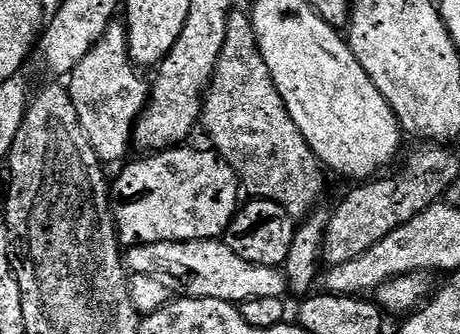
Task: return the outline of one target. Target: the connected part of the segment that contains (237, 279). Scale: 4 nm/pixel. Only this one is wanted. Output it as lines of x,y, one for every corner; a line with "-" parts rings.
223,240
132,246
126,251
125,265
131,274
157,274
172,283
180,282
182,293
189,298
212,298
242,304
261,296
283,298
289,290
289,279
280,267
258,266
249,260
241,260
241,256
229,249

